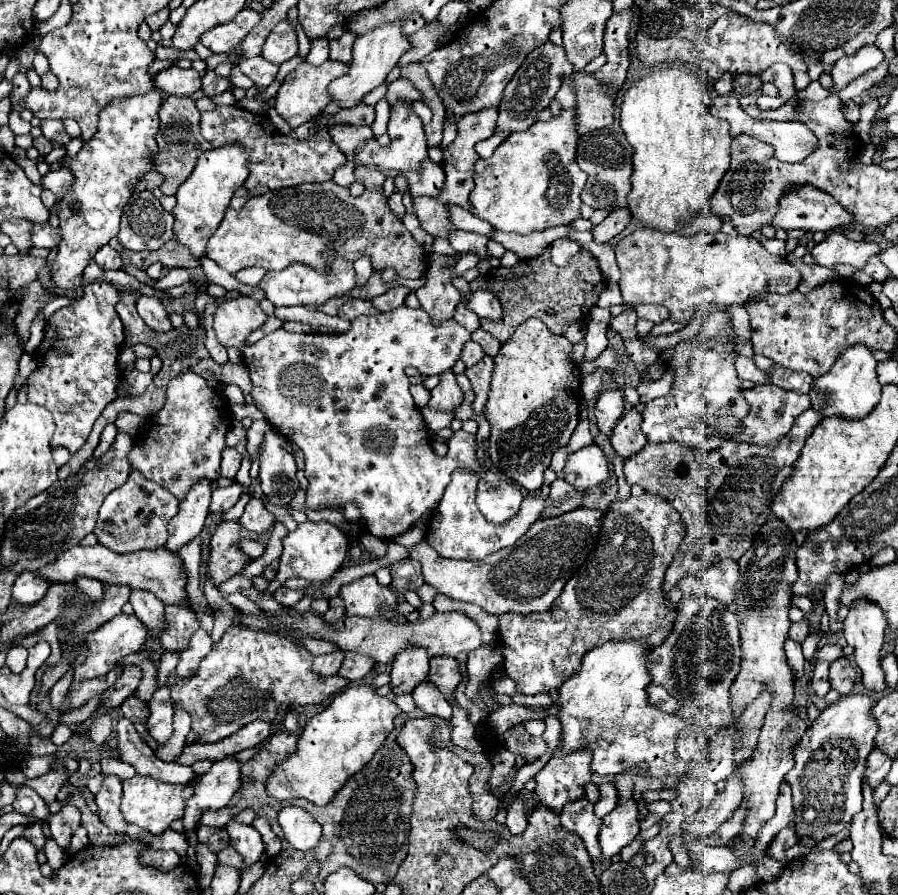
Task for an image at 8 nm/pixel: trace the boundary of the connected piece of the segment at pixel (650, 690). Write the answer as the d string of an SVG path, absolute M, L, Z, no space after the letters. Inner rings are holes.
M651 683L647 687L647 695L649 695L649 701L653 701L653 705L657 705L661 711L675 713L681 709L681 703L675 697L669 697L669 691L665 691L665 687L661 687L661 685Z

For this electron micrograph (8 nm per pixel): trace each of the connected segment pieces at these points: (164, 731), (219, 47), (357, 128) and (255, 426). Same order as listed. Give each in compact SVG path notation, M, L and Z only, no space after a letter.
M159 687L155 695L149 701L149 719L147 719L147 729L149 735L157 743L167 743L169 737L173 735L173 705L169 697L167 687Z
M243 9L237 17L225 25L217 25L217 29L209 29L209 33L201 35L201 43L209 47L213 53L231 53L231 49L245 39L245 35L255 27L261 19L253 9Z
M339 123L339 125L329 125L329 135L333 139L333 143L343 151L353 155L353 149L357 149L357 145L363 145L365 139L373 137L371 125L347 125L347 123Z
M265 420L253 421L251 427L247 431L247 450L250 454L251 461L254 461L257 455L257 448L263 441L263 435L271 428L270 424Z

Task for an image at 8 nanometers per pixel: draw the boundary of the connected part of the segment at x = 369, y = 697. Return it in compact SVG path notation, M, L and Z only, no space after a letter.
M369 683L353 685L333 697L327 709L307 721L295 755L273 769L267 791L275 799L309 799L315 805L327 805L341 789L347 777L361 771L375 751L393 731L393 719L401 709L389 699L377 695Z

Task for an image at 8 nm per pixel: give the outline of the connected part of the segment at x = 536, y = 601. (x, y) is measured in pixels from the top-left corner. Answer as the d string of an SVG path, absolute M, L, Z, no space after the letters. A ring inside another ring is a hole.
M579 507L561 517L539 519L515 545L491 553L481 561L443 559L425 541L411 547L411 557L421 561L425 583L451 599L475 603L493 615L503 615L507 611L521 615L541 613L551 609L563 585L593 549L601 527L601 515L603 511Z

